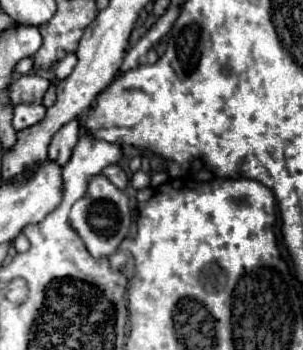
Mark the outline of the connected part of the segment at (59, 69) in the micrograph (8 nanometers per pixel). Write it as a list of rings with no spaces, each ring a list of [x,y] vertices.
[[[67,54],[63,60],[59,60],[55,66],[53,66],[53,84],[59,84],[61,80],[65,80],[71,72],[73,72],[73,68],[75,68],[75,64],[77,64],[77,56],[75,54]]]

